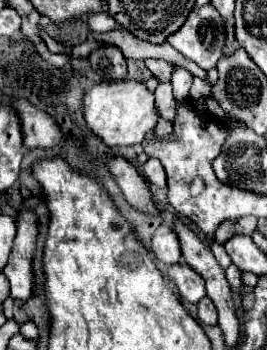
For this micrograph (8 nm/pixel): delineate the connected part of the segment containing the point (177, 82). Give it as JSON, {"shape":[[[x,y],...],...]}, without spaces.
{"shape":[[[180,66],[174,68],[172,72],[172,88],[174,88],[174,100],[180,102],[180,100],[186,100],[188,98],[188,92],[190,92],[190,86],[192,86],[192,74]]]}

